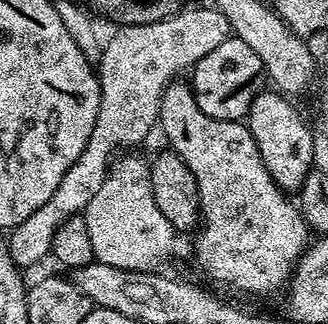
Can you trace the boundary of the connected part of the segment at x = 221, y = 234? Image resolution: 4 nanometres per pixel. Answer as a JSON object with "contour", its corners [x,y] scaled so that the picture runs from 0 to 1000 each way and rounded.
{"contour":[[[573,253],[518,256],[491,306],[488,401],[503,401],[515,426],[512,451],[595,534],[595,559],[613,611],[613,682],[598,716],[601,741],[588,750],[588,787],[625,849],[649,873],[689,886],[698,898],[726,898],[735,910],[832,910],[841,898],[866,901],[893,830],[930,784],[945,747],[948,716],[930,676],[918,667],[915,636],[893,627],[872,593],[838,571],[790,460],[777,423],[765,423],[744,377],[704,367],[631,361],[595,312],[585,265]]]}

